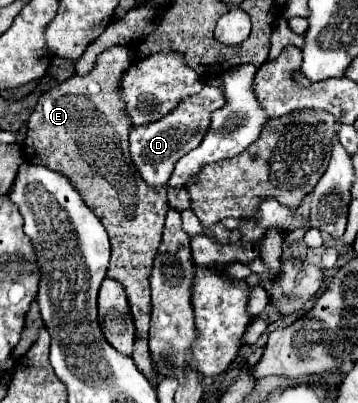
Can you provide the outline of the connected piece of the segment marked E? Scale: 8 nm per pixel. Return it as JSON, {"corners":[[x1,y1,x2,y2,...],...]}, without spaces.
{"corners":[[114,46,98,56,98,62,90,74,72,76,42,94,38,98,36,110,28,120,28,136,22,154,26,162,44,164,68,176,76,190,82,194,84,202,102,220,112,244,108,278,114,278,124,286,134,314,136,342,132,360,152,382,152,386,156,386,148,352,148,278,170,206,166,198,168,186,148,186,132,166,128,150,128,134,132,130,132,124,128,122,128,114,124,114,124,100,118,92,120,78,124,76,124,70,128,70,132,60,134,56,130,48]]}

